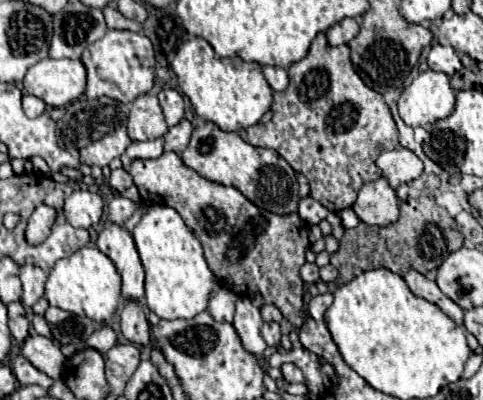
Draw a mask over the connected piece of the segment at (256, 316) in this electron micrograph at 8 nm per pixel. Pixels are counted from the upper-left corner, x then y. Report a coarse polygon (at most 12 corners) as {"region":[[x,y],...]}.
{"region":[[250,298],[236,302],[234,328],[244,348],[264,354],[260,310]]}

